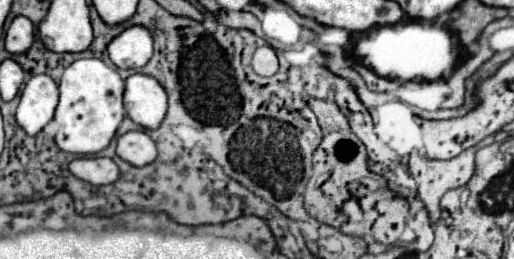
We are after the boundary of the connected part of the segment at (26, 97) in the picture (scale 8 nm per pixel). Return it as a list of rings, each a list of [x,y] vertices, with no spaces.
[[[47,74],[33,76],[21,92],[21,102],[17,106],[17,122],[29,136],[35,136],[53,118],[55,106],[57,84],[53,82],[53,78]]]

